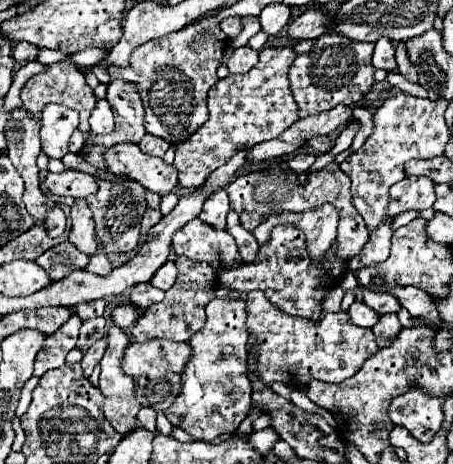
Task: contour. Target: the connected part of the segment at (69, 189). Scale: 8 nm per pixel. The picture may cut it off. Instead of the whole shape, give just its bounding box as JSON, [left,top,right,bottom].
[45,170,97,198]

